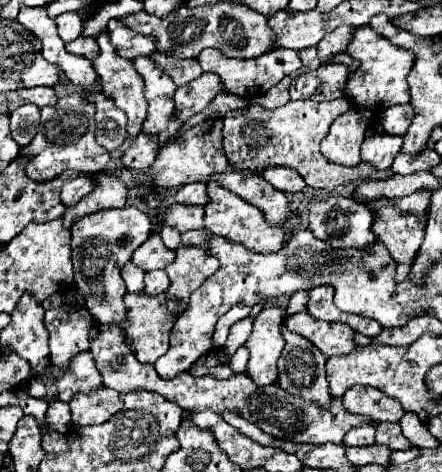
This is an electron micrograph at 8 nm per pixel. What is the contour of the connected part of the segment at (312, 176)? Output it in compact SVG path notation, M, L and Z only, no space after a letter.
M346 97L334 101L290 101L280 109L264 109L262 105L250 105L242 111L232 111L224 117L224 153L232 169L262 173L268 167L290 167L312 189L334 189L358 179L368 179L376 169L370 163L360 161L356 167L346 167L328 161L320 153L320 141L328 135L328 129L336 115L348 111L350 101Z

